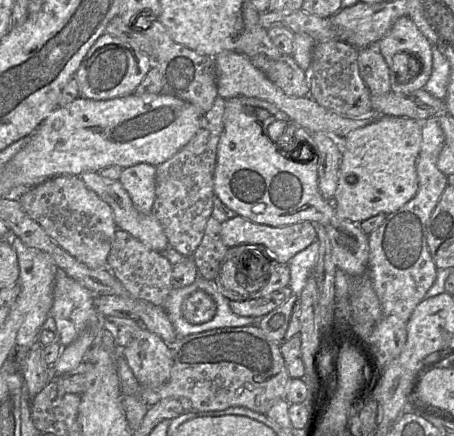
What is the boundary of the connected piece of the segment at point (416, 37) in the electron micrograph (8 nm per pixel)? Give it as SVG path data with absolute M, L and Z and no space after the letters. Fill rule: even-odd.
M408 16L398 18L375 47L389 69L391 91L409 93L425 86L432 72L432 46ZM398 52L408 53L421 63L419 74L404 82L398 80L394 68L393 57Z

